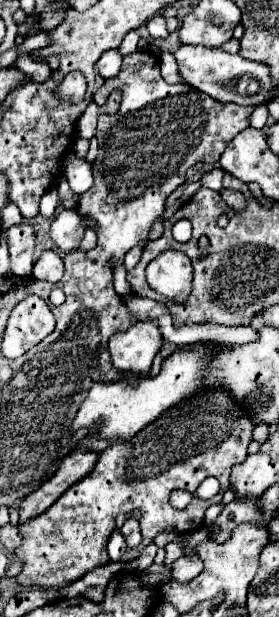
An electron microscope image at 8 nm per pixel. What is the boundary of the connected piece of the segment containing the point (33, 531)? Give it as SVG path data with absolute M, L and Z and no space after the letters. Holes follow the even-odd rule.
M214 388L214 390L204 390L198 392L196 396L178 402L176 406L168 408L156 422L148 424L142 428L136 436L124 442L114 442L110 448L106 448L100 458L96 468L88 474L88 478L80 480L74 484L68 492L64 492L46 512L40 516L24 522L18 526L20 534L24 536L24 544L16 550L16 554L24 560L24 570L16 578L22 586L40 586L40 588L58 588L66 586L78 578L82 578L86 572L90 572L96 566L108 564L108 552L106 552L106 542L116 528L116 516L132 510L140 510L140 530L146 540L152 540L160 532L176 532L176 534L186 534L186 532L196 532L198 528L204 526L204 512L208 506L218 504L222 500L222 494L228 490L228 472L232 464L244 460L248 456L246 448L252 442L252 430L254 422L252 420L238 420L244 416L244 410L236 400L232 400L232 394L226 392L224 388ZM208 476L214 476L220 480L220 492L212 500L200 500L192 498L190 504L184 510L178 510L170 504L170 492L172 490L188 490L196 492L200 482Z

